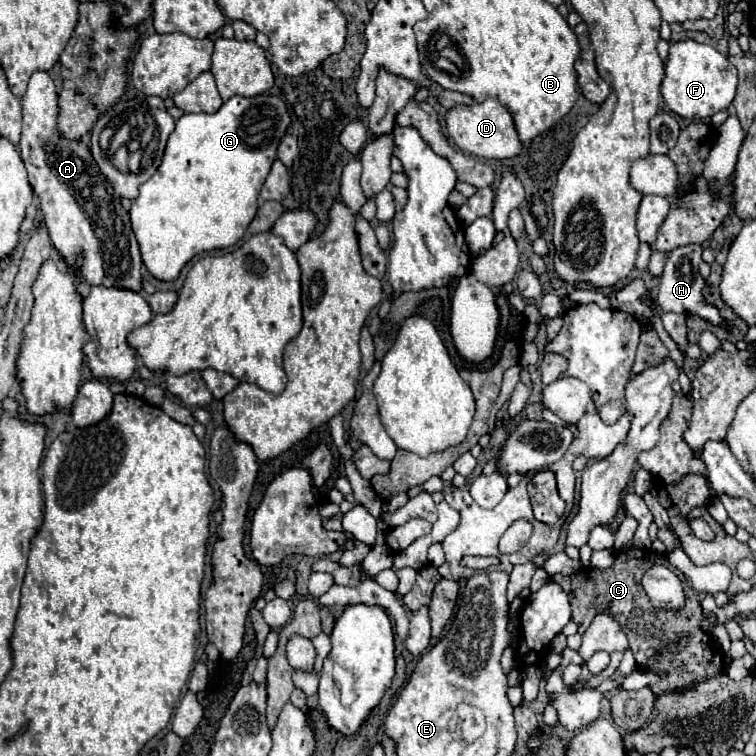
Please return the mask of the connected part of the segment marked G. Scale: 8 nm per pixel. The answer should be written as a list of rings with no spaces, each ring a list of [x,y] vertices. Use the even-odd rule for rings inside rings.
[[[260,94],[254,98],[234,96],[214,114],[184,114],[170,134],[162,164],[156,174],[140,186],[140,196],[132,200],[132,230],[140,244],[148,272],[164,282],[178,278],[180,270],[196,256],[214,248],[236,244],[258,208],[258,192],[276,158],[276,148],[290,124],[290,116],[280,98]]]

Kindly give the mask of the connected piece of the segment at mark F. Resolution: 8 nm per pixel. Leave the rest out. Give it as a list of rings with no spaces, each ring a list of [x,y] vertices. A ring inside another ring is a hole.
[[[682,40],[670,44],[668,60],[664,64],[662,98],[674,114],[690,122],[706,120],[714,112],[726,110],[734,102],[736,86],[738,86],[736,66],[730,64],[730,60],[724,54],[720,54],[714,46],[700,44],[694,40]]]

